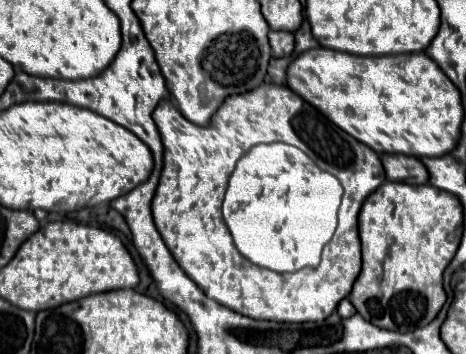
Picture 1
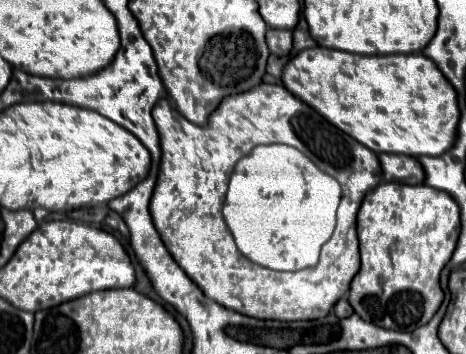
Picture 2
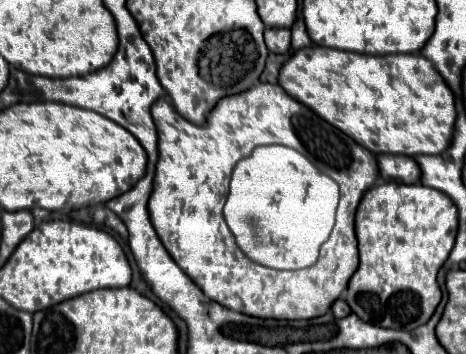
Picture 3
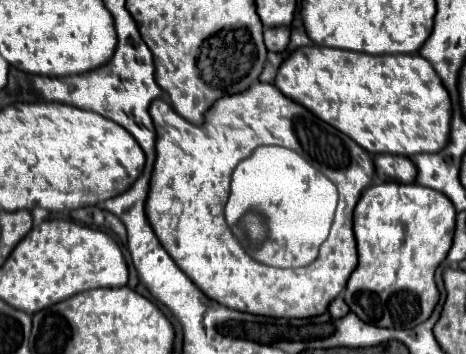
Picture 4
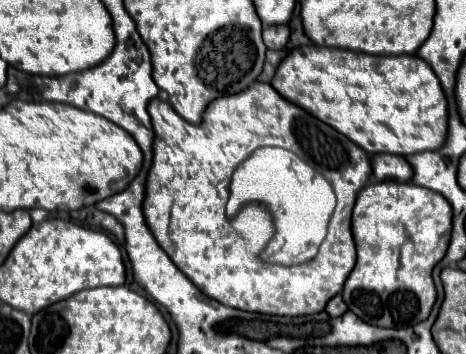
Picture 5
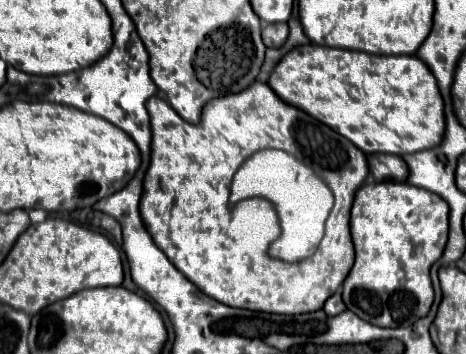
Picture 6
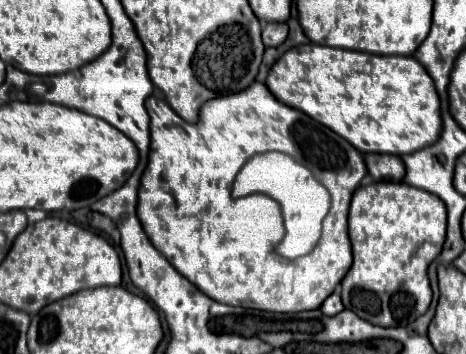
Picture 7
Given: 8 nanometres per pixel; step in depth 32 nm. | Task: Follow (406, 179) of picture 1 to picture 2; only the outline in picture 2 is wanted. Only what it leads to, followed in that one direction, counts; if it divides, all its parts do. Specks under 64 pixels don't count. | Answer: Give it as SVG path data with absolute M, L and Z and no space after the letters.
M380 154L382 176L386 182L404 182L404 184L422 184L424 170L420 162L412 156L396 156L396 154Z

